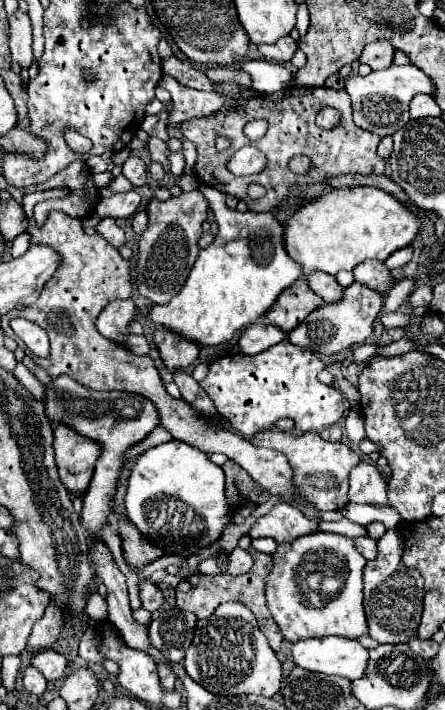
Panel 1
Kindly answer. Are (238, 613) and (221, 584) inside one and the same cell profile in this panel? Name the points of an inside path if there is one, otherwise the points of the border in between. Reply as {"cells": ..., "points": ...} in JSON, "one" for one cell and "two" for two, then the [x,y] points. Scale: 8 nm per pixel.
{"cells":"two","points":[[198,619],[209,618],[215,613],[215,609],[223,603],[240,601],[255,615],[257,623],[265,637],[267,637],[271,649],[277,652]]}

